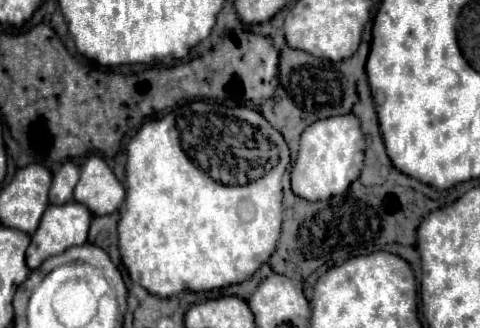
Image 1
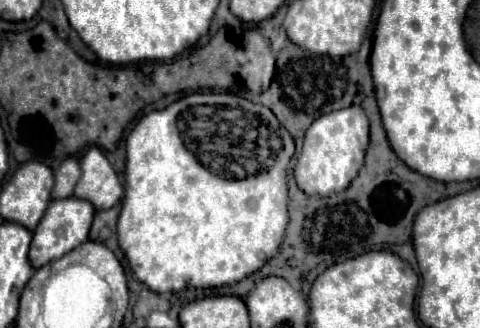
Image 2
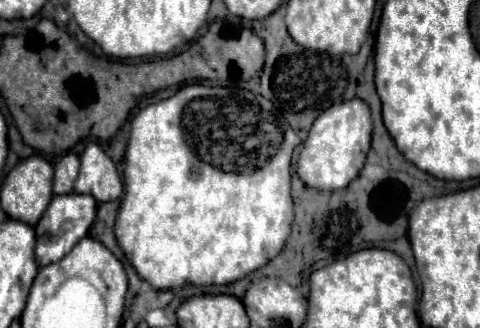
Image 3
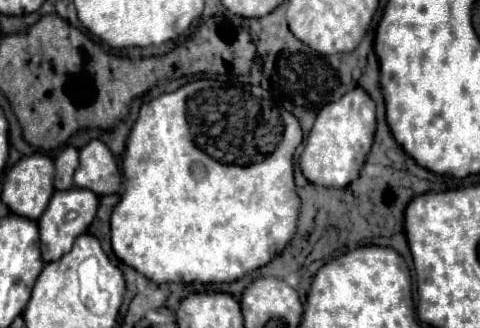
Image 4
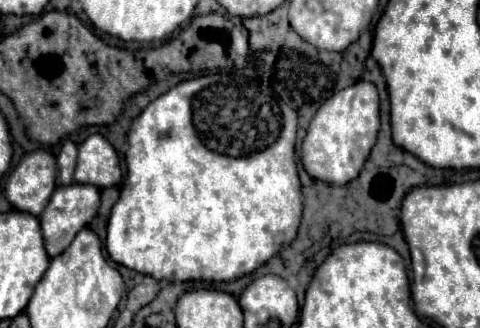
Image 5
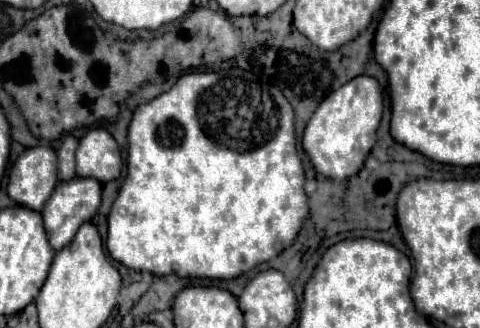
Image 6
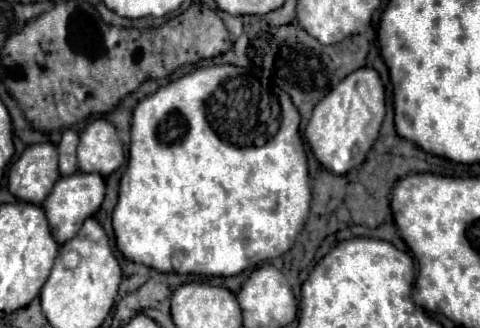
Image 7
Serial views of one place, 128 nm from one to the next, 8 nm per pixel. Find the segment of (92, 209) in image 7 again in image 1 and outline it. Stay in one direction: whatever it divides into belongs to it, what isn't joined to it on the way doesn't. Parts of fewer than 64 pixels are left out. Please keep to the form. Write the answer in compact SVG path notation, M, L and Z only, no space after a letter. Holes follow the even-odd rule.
M68 202L68 204L50 204L40 220L38 230L32 234L28 252L26 252L26 264L30 270L36 270L48 256L60 254L72 246L80 246L86 242L88 236L88 226L92 222L92 214L88 212L88 208L84 208L84 204L76 204L76 202Z

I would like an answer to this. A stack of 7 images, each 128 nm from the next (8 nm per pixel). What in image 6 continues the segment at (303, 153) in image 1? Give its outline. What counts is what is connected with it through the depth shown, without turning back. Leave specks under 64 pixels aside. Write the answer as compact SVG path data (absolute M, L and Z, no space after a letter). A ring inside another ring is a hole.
M356 76L320 102L320 106L306 124L302 146L320 174L332 180L350 178L358 174L366 156L370 154L376 142L376 130L380 118L382 118L382 94L378 80L372 76Z

